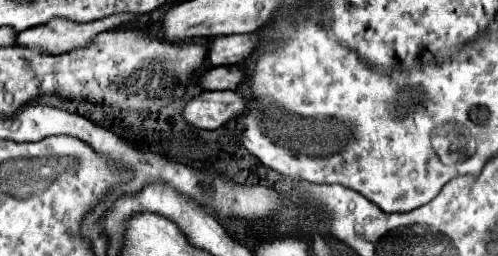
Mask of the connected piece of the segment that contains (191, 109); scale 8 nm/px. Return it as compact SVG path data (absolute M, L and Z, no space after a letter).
M202 92L184 108L188 124L204 130L216 130L244 114L244 98L238 92Z

